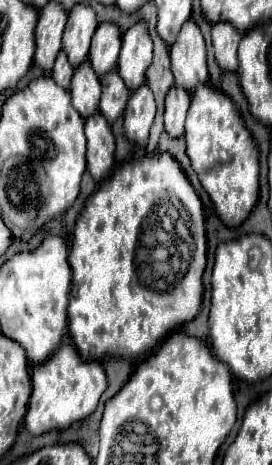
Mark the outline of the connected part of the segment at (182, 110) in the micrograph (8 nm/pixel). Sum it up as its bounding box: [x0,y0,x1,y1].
[164,87,190,137]

